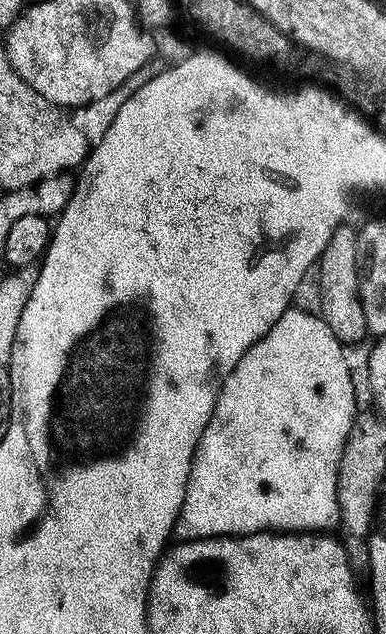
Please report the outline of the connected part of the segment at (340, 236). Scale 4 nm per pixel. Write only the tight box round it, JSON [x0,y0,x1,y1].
[317,224,367,344]

